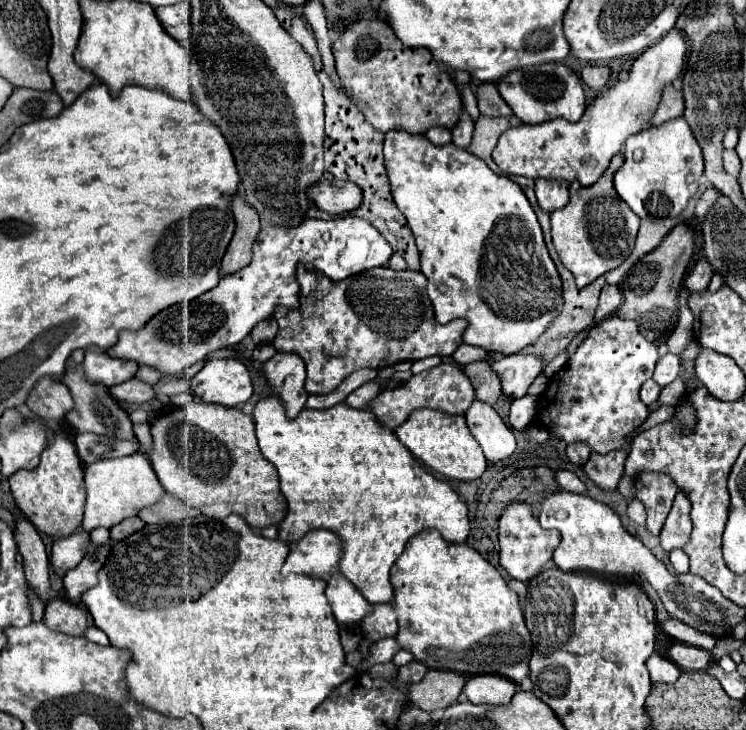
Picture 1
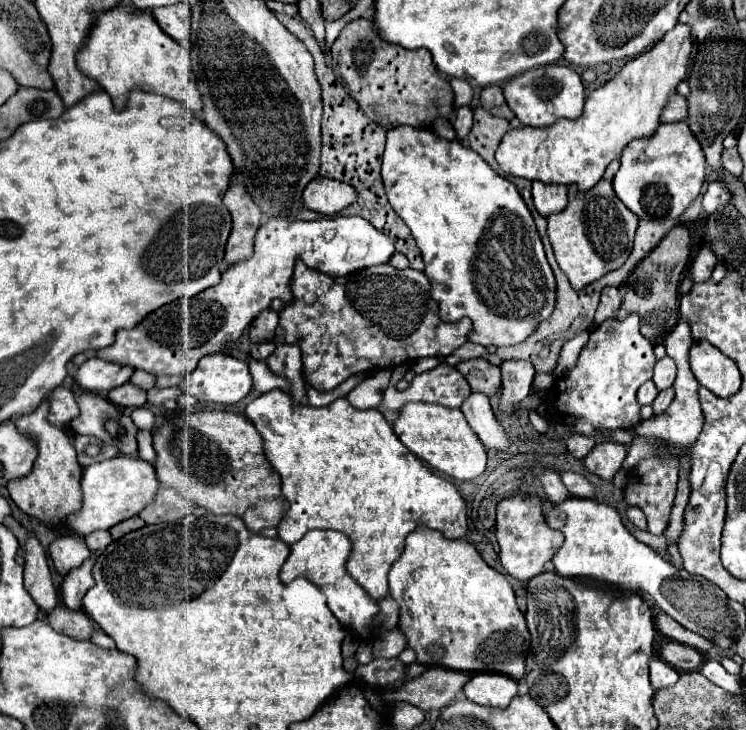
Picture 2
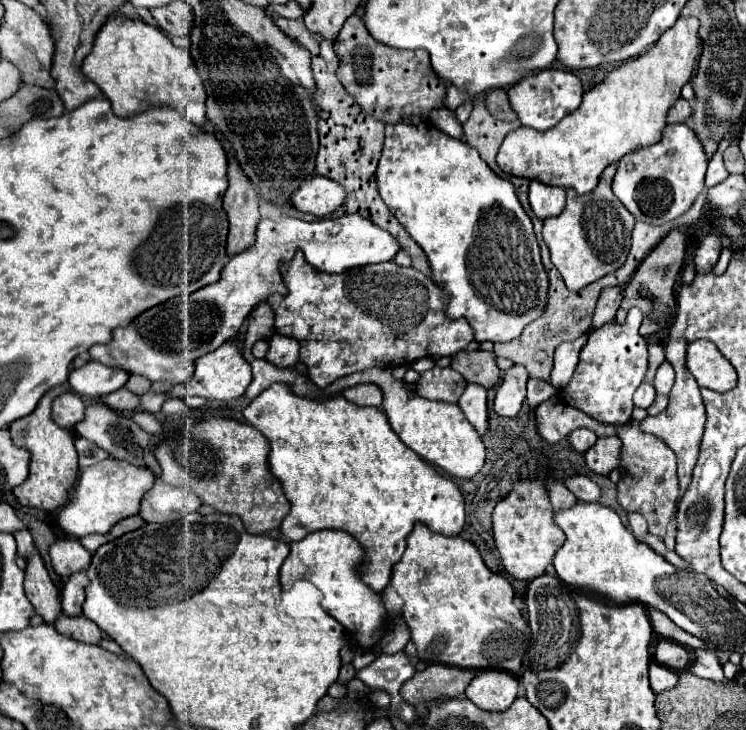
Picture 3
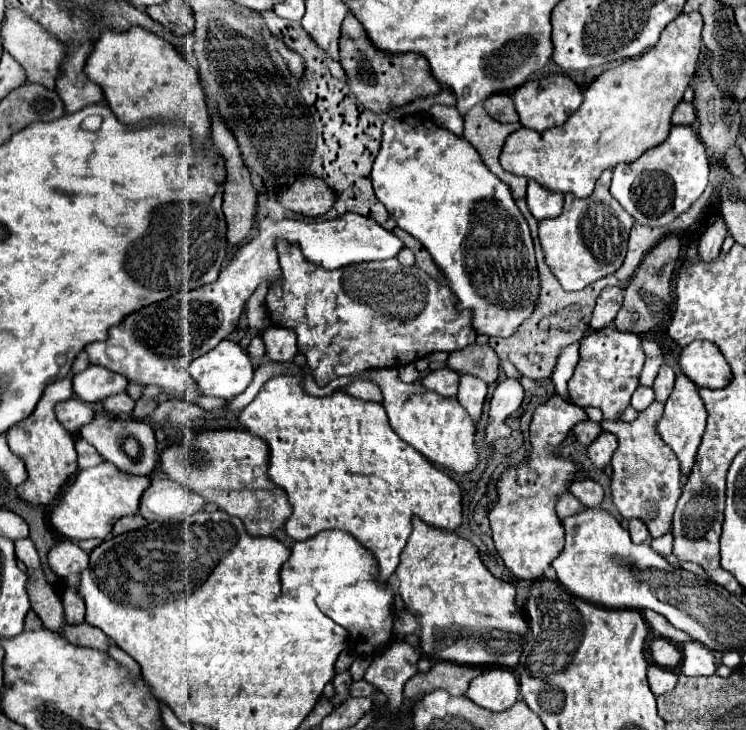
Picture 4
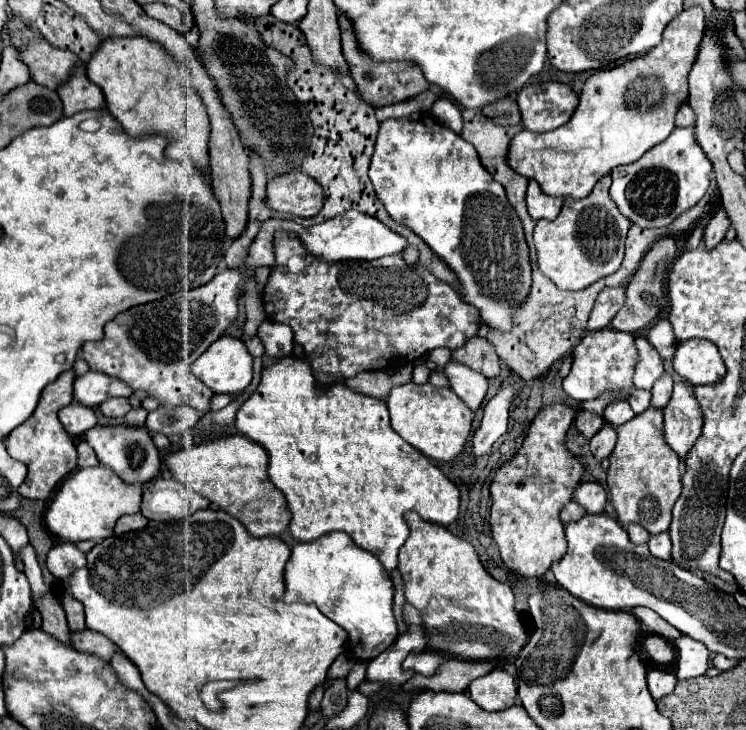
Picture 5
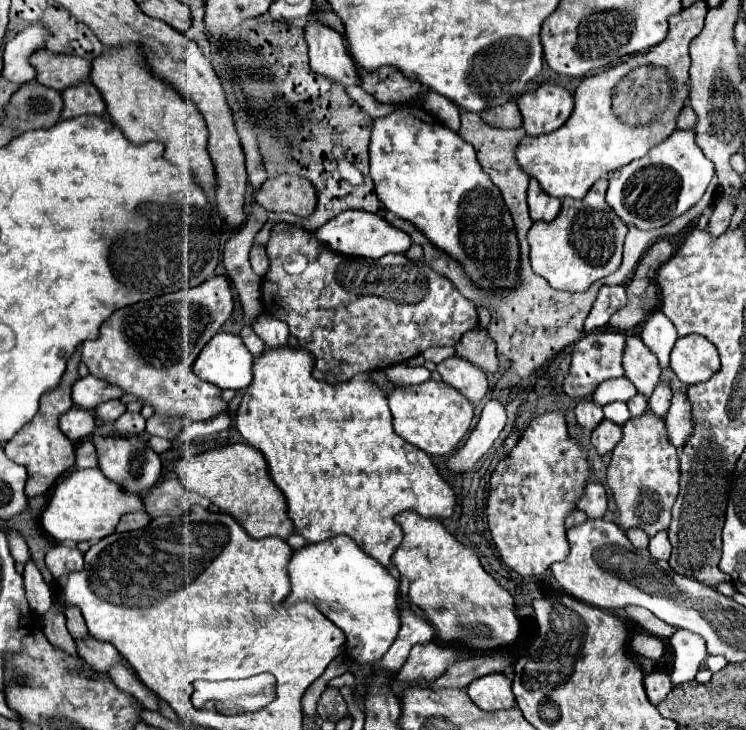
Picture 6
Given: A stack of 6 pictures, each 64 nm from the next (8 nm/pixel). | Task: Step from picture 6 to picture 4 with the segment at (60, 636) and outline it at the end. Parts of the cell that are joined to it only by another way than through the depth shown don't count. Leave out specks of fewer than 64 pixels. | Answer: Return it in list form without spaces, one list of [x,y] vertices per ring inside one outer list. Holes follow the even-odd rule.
[[[42,568],[28,576],[28,596],[32,610],[42,618],[44,628],[60,632],[64,626],[64,608],[54,588],[46,582]]]

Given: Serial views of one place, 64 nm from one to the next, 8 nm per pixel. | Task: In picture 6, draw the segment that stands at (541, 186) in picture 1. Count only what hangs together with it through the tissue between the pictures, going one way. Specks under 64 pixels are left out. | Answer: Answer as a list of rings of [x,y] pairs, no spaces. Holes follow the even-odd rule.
[[[530,180],[528,186],[528,206],[530,206],[530,216],[532,220],[544,220],[550,222],[558,216],[562,202],[554,196],[548,196],[546,192],[542,192],[540,184],[536,184],[536,180]]]

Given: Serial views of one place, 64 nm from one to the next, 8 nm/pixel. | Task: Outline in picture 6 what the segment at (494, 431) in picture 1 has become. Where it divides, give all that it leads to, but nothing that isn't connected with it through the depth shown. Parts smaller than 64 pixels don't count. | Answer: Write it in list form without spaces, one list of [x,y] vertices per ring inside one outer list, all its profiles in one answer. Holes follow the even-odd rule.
[[[452,356],[452,358],[444,360],[442,364],[436,366],[436,370],[440,372],[440,376],[446,384],[456,388],[472,404],[480,402],[484,398],[484,394],[488,392],[486,374],[478,366],[466,362],[458,356]]]

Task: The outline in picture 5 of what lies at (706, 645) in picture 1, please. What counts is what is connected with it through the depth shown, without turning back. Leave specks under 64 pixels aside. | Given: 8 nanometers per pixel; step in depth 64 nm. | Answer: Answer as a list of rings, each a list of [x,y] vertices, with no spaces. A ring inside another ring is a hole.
[[[634,608],[632,614],[642,622],[644,630],[646,632],[652,632],[652,634],[660,634],[662,638],[674,642],[676,638],[682,636],[682,632],[678,632],[674,626],[670,626],[664,618],[660,618],[658,614],[654,614],[650,608]]]

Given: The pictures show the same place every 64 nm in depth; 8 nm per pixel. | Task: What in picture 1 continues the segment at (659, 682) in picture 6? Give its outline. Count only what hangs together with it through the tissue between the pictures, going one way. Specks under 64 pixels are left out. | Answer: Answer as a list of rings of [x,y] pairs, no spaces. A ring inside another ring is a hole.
[[[652,654],[648,660],[646,660],[646,666],[648,666],[648,672],[650,672],[650,680],[652,682],[666,682],[666,684],[672,684],[678,680],[678,676],[682,674],[682,670],[668,658],[660,656],[660,654]]]

